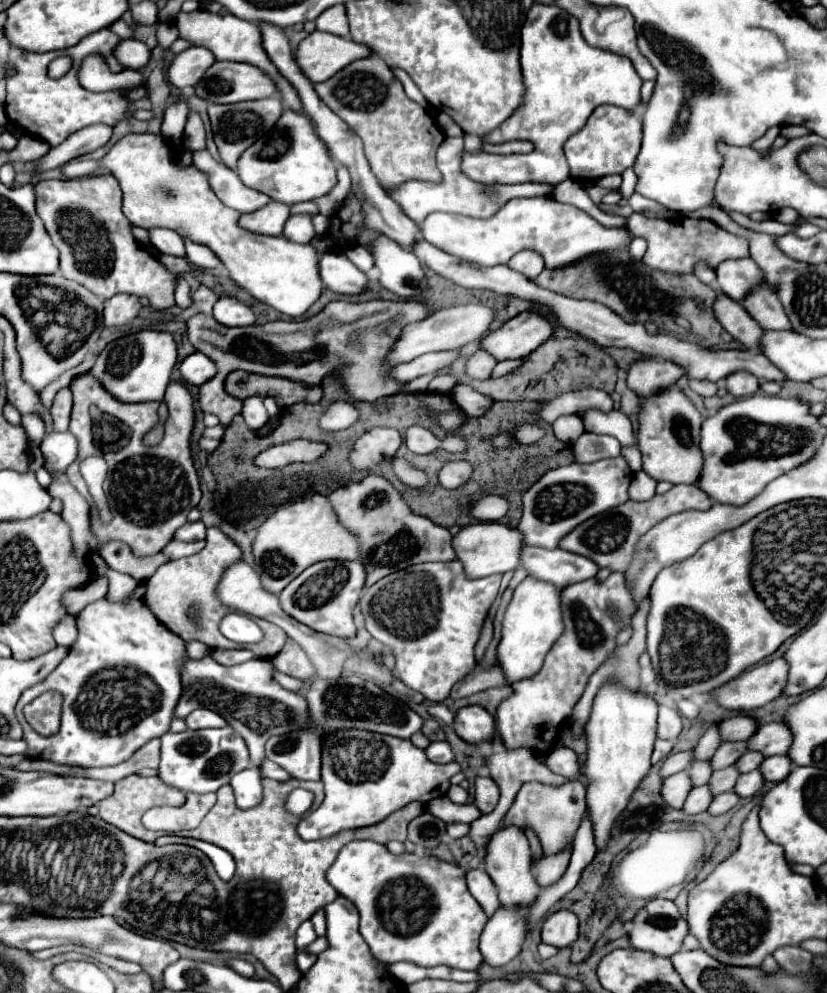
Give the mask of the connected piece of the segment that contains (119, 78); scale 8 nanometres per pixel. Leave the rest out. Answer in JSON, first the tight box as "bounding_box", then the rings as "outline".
{"bounding_box":[77,55,143,91],"outline":[[[89,55],[81,63],[77,71],[79,83],[89,91],[113,91],[113,89],[131,89],[141,85],[143,75],[133,69],[125,69],[121,73],[111,73],[109,65],[105,65],[105,57],[101,55]]]}

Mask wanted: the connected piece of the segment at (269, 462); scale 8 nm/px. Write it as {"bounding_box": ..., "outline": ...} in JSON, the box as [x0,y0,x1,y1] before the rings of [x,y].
{"bounding_box":[257,445,327,467],"outline":[[[275,445],[257,457],[259,467],[285,467],[289,463],[313,463],[325,453],[327,445]]]}

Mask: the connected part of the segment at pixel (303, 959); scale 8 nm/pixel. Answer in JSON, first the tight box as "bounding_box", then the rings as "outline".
{"bounding_box":[295,951,315,973],"outline":[[[299,951],[297,953],[297,959],[295,959],[295,965],[297,965],[297,969],[301,971],[301,973],[307,973],[307,969],[315,963],[315,955],[309,955],[309,953],[305,953],[305,951]]]}

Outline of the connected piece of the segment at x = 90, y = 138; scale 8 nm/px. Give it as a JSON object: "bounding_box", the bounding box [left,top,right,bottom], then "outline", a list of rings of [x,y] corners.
{"bounding_box":[33,125,111,175],"outline":[[[89,125],[73,135],[69,135],[61,145],[57,147],[51,147],[33,167],[33,171],[39,175],[39,173],[45,173],[45,171],[51,171],[55,169],[57,165],[63,165],[79,155],[85,155],[85,153],[91,153],[95,149],[99,149],[101,145],[105,145],[111,137],[111,127],[109,125]]]}

